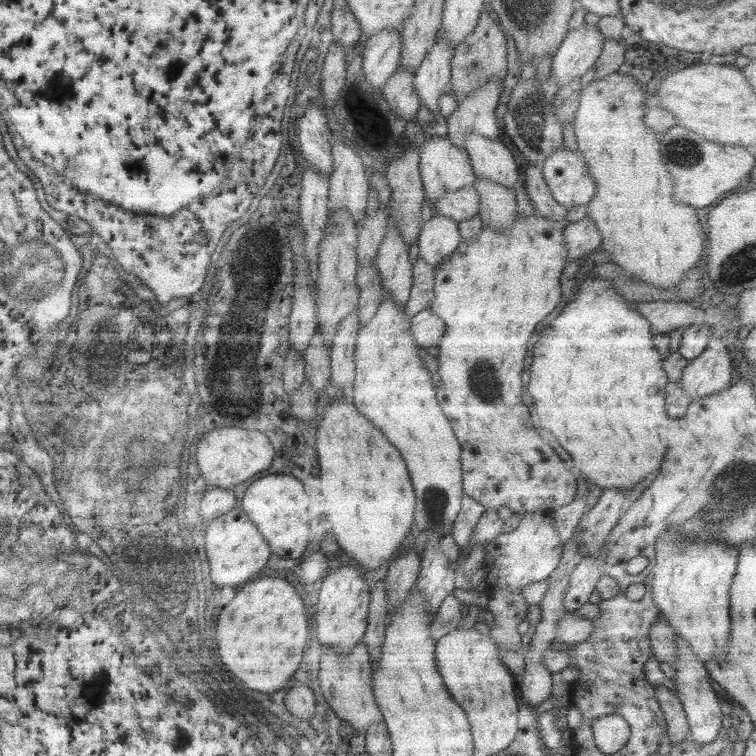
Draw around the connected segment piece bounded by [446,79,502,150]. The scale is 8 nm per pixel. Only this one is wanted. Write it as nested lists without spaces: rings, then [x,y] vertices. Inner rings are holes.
[[[487,79],[481,83],[481,87],[469,91],[465,98],[457,101],[455,110],[446,116],[447,139],[460,150],[464,150],[463,135],[467,131],[473,131],[489,140],[498,140],[501,131],[497,129],[493,111],[501,91],[502,86],[497,79]]]

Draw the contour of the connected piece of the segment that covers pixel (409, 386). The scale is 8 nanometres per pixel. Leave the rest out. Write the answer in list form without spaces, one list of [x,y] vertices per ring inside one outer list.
[[[384,293],[381,303],[373,316],[365,323],[358,325],[354,352],[353,404],[355,410],[361,412],[371,424],[375,424],[391,444],[399,450],[413,484],[415,492],[415,508],[413,522],[418,531],[429,532],[427,541],[431,549],[440,549],[441,537],[450,532],[455,515],[461,506],[462,483],[460,470],[460,446],[457,442],[449,420],[441,412],[435,397],[435,387],[430,379],[430,373],[423,367],[419,357],[418,346],[415,345],[409,330],[409,319],[403,309],[399,309],[395,301]]]

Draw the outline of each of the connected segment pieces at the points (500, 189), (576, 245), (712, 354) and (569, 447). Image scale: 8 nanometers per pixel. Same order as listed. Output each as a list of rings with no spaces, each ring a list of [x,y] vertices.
[[[477,179],[473,181],[473,190],[479,196],[479,220],[501,233],[505,231],[516,215],[517,199],[514,189],[507,189],[491,180]]]
[[[585,215],[579,221],[566,224],[563,229],[563,241],[565,241],[566,262],[569,262],[570,259],[586,257],[600,246],[599,231]]]
[[[712,335],[705,349],[683,368],[679,387],[691,400],[709,396],[729,387],[735,376],[731,374],[729,351]]]
[[[581,269],[576,279],[578,283],[577,293],[573,299],[563,307],[561,314],[557,314],[539,334],[539,340],[533,344],[533,356],[531,356],[531,366],[529,366],[529,396],[533,400],[532,414],[537,418],[533,418],[533,422],[541,428],[545,428],[549,432],[549,438],[557,440],[557,444],[569,454],[571,464],[575,466],[575,472],[583,474],[586,481],[599,486],[599,488],[613,488],[621,490],[626,494],[633,489],[643,478],[647,476],[655,476],[659,472],[659,465],[663,459],[663,453],[667,449],[667,423],[669,418],[663,408],[663,386],[665,386],[666,377],[662,370],[663,357],[659,355],[652,346],[654,335],[650,332],[649,323],[645,317],[639,315],[631,302],[626,301],[619,295],[619,292],[613,289],[613,283],[609,279],[603,277],[589,277],[586,269]]]

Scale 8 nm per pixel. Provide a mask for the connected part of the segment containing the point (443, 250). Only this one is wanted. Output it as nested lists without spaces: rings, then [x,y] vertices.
[[[441,215],[424,220],[416,240],[417,256],[435,268],[461,241],[456,222]]]

